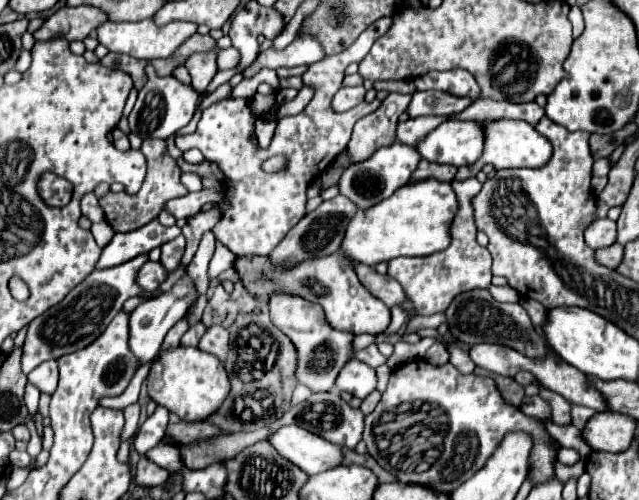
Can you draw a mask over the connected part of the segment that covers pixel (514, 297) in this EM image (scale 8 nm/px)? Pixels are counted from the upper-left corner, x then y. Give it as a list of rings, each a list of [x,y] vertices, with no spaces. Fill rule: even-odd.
[[[490,284],[490,294],[498,302],[520,302],[520,294],[510,286],[494,286],[494,284]]]

